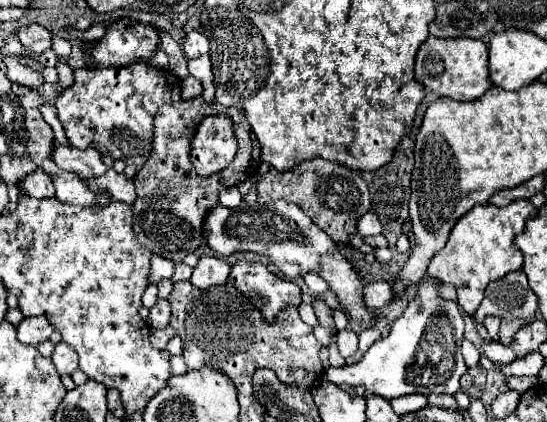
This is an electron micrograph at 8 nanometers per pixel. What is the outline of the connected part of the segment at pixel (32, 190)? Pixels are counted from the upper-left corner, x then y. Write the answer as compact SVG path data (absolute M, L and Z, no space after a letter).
M36 169L36 171L30 173L28 177L24 177L24 181L20 181L18 187L24 189L30 197L36 197L36 199L54 197L52 179L48 177L48 173L42 173L42 169Z

